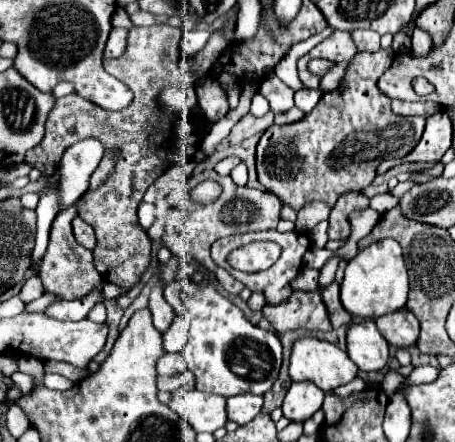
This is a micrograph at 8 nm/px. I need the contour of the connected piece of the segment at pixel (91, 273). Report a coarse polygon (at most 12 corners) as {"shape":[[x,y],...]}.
{"shape":[[77,205],[59,213],[39,265],[45,293],[61,301],[121,295],[97,273],[71,231]]}

